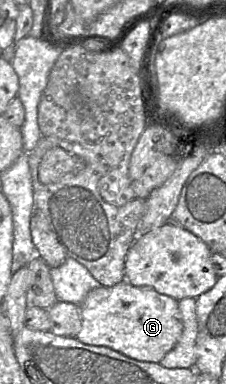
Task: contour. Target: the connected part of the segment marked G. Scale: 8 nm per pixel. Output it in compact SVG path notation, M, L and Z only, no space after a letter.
M126 280L112 286L99 286L86 296L79 305L82 325L76 339L86 345L109 347L138 361L160 363L164 356L178 343L183 332L179 302L155 291L151 287L136 287Z

